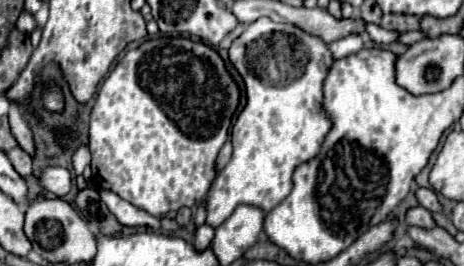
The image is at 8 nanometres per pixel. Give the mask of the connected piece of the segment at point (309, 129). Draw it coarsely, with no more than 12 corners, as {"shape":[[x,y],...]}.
{"shape":[[261,18],[229,46],[247,104],[207,224],[265,212],[333,120],[317,36]]}

